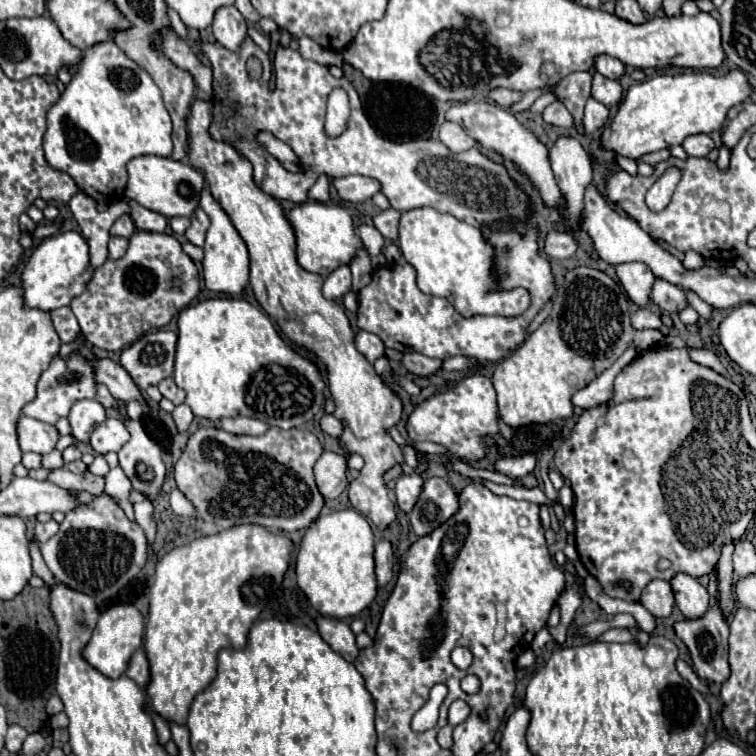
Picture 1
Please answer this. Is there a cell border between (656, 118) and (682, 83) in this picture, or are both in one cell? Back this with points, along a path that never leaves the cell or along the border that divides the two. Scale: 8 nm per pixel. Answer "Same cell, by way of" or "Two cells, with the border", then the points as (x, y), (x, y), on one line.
Same cell, by way of (662, 97)

